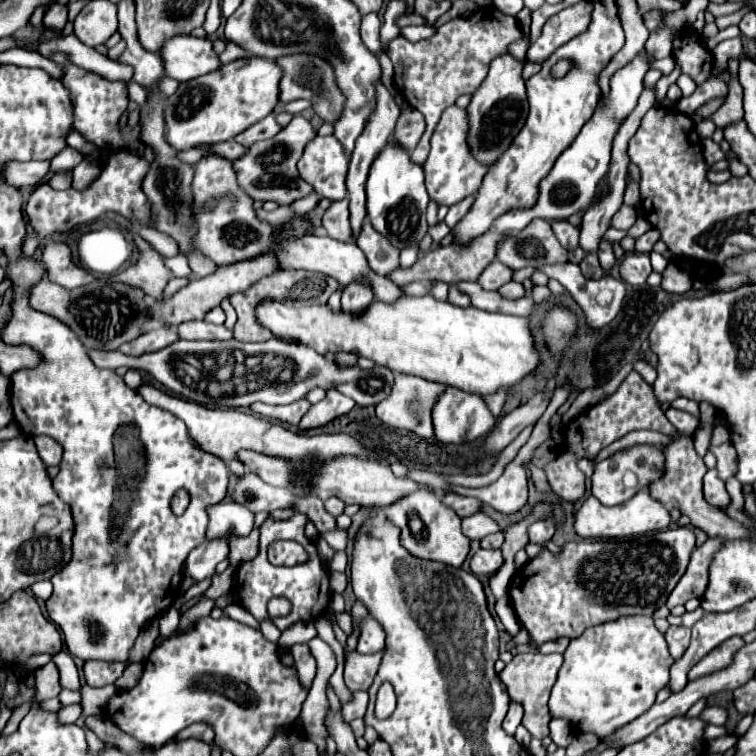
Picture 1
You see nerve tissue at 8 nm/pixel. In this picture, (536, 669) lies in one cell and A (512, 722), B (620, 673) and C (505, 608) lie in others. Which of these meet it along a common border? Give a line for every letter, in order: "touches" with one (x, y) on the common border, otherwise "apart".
A: touches (522, 708)
B: touches (552, 686)
C: apart

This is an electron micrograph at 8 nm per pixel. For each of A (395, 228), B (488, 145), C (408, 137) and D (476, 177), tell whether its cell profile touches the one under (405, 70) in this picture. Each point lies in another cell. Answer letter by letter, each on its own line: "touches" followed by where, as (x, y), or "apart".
A: touches (413, 162)
B: touches (488, 70)
C: touches (423, 120)
D: touches (433, 133)

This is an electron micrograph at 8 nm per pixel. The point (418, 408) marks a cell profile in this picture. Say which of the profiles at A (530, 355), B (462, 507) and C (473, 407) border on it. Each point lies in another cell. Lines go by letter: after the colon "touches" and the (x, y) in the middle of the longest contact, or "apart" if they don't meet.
A: touches (423, 378)
B: apart
C: touches (432, 410)

